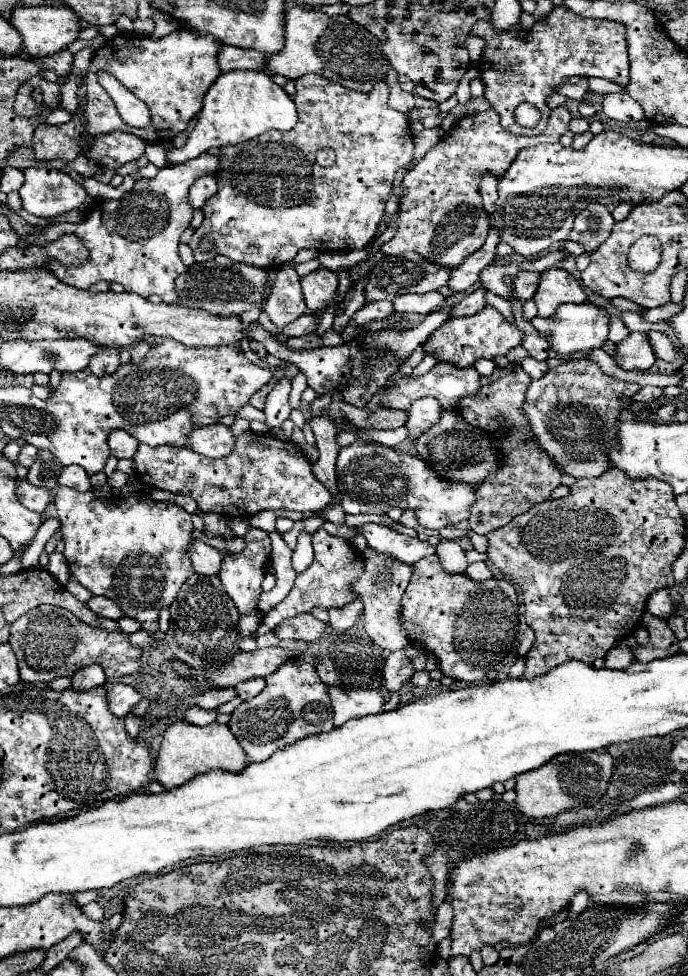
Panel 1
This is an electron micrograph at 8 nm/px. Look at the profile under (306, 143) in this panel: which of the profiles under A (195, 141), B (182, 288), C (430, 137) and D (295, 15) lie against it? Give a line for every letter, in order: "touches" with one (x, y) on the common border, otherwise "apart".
A: touches (268, 130)
B: touches (231, 260)
C: touches (413, 146)
D: touches (339, 83)

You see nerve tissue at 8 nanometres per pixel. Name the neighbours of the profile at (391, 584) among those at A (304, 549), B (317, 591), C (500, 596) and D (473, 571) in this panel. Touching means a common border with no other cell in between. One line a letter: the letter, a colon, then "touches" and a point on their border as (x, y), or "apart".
A: apart
B: touches (361, 575)
C: touches (401, 605)
D: apart

